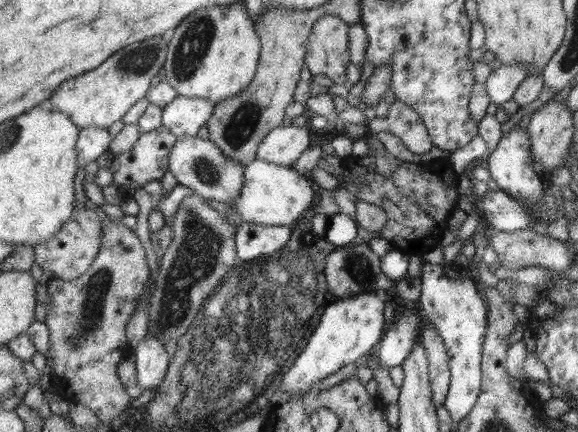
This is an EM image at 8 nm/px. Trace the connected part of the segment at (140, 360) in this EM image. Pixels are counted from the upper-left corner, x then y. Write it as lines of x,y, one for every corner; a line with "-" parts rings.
147,334
143,340
134,348
135,368
137,370
138,386
143,390
154,390
158,388
170,366
170,358
154,336

